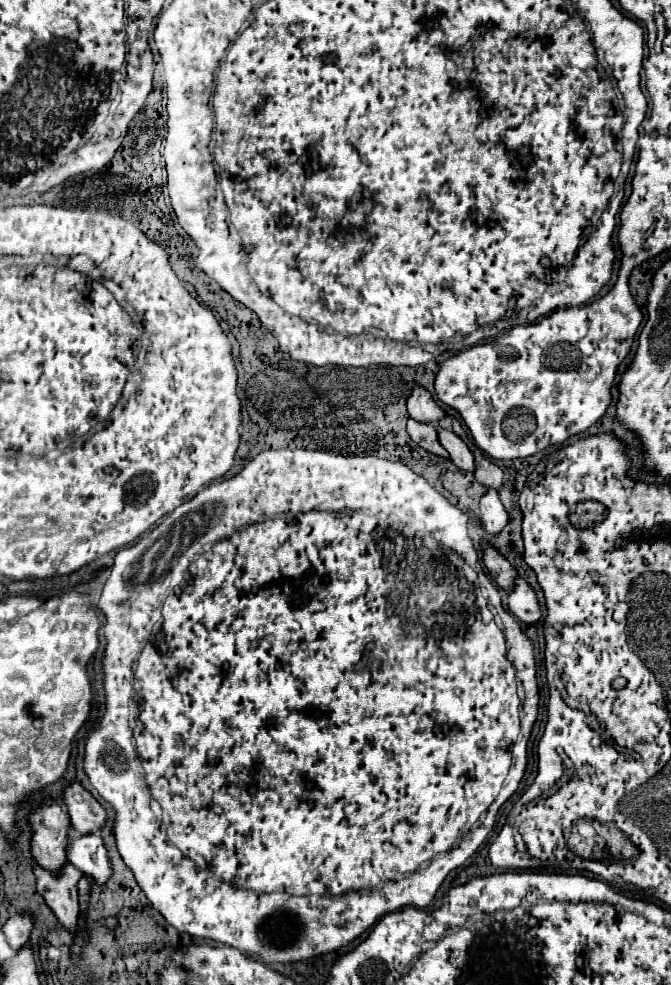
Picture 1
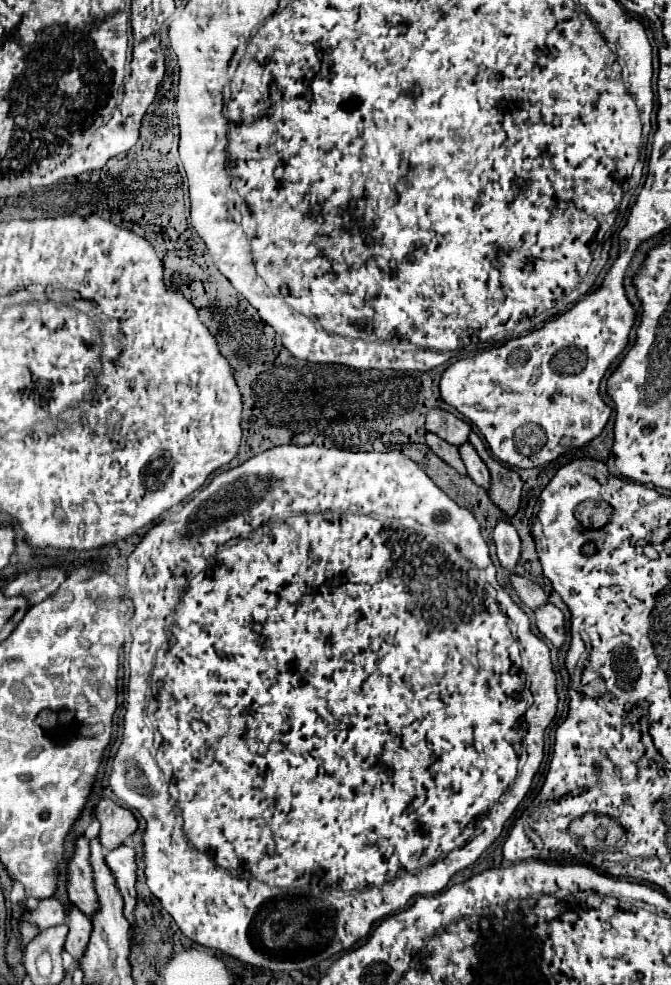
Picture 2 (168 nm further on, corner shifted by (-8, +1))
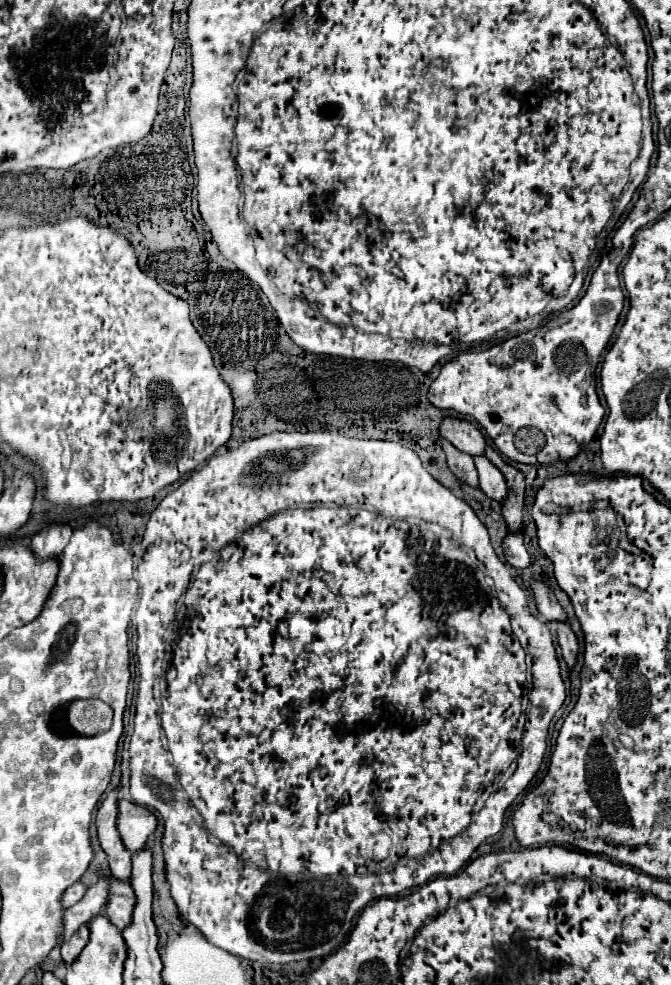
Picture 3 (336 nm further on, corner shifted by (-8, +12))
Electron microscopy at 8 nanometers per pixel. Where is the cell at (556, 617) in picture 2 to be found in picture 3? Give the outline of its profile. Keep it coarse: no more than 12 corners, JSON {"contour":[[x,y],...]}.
{"contour":[[555,622],[561,654],[571,668],[577,658],[577,638],[569,622]]}

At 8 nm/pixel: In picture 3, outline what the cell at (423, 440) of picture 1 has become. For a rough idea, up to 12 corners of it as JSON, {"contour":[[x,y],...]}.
{"contour":[[449,440],[439,442],[449,470],[465,484],[477,486],[473,456]]}

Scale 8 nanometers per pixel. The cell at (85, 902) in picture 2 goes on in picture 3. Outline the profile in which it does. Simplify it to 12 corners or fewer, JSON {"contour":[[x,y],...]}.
{"contour":[[109,880],[103,914],[123,930],[135,896],[129,882]]}

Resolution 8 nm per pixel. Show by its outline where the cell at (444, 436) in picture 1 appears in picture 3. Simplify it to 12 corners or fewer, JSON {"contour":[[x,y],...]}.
{"contour":[[475,456],[479,488],[493,500],[507,496],[503,474],[487,460]]}

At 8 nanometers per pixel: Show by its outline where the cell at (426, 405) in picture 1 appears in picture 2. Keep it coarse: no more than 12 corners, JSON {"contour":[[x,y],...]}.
{"contour":[[447,411],[427,413],[427,431],[459,447],[471,427]]}

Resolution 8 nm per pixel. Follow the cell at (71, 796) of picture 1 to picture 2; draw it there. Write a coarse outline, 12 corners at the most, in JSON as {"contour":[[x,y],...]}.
{"contour":[[111,799],[95,813],[107,851],[123,845],[139,827],[135,815]]}

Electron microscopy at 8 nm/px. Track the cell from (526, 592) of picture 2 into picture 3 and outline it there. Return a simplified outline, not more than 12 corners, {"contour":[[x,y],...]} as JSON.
{"contour":[[533,582],[537,610],[553,620],[567,620],[545,582]]}

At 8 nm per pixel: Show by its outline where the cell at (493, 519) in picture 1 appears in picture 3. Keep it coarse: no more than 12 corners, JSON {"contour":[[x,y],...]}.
{"contour":[[521,532],[503,540],[505,560],[515,568],[529,566]]}

